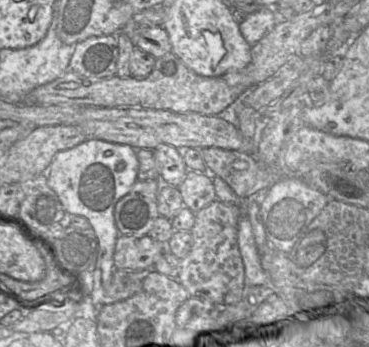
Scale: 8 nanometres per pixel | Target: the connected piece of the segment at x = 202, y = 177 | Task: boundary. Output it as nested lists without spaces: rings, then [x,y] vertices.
[[[188,170],[177,188],[181,193],[184,206],[194,213],[216,200],[214,183],[203,172]]]

